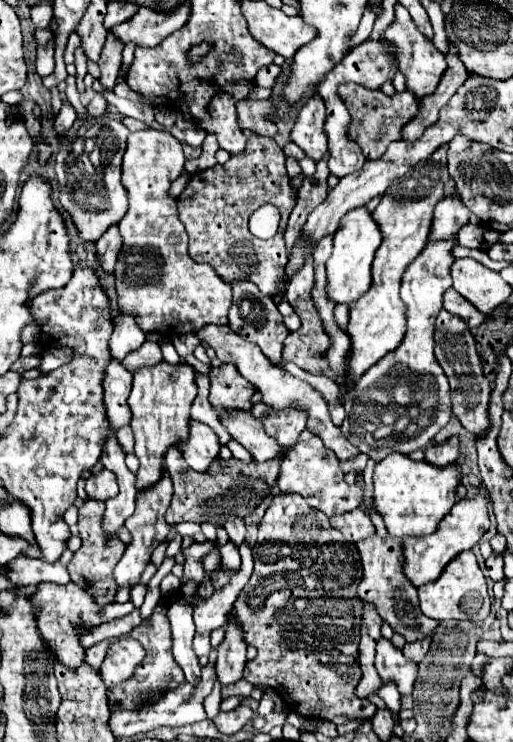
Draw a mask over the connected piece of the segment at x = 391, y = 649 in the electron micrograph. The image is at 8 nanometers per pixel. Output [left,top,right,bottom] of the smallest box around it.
[375,638,417,696]

